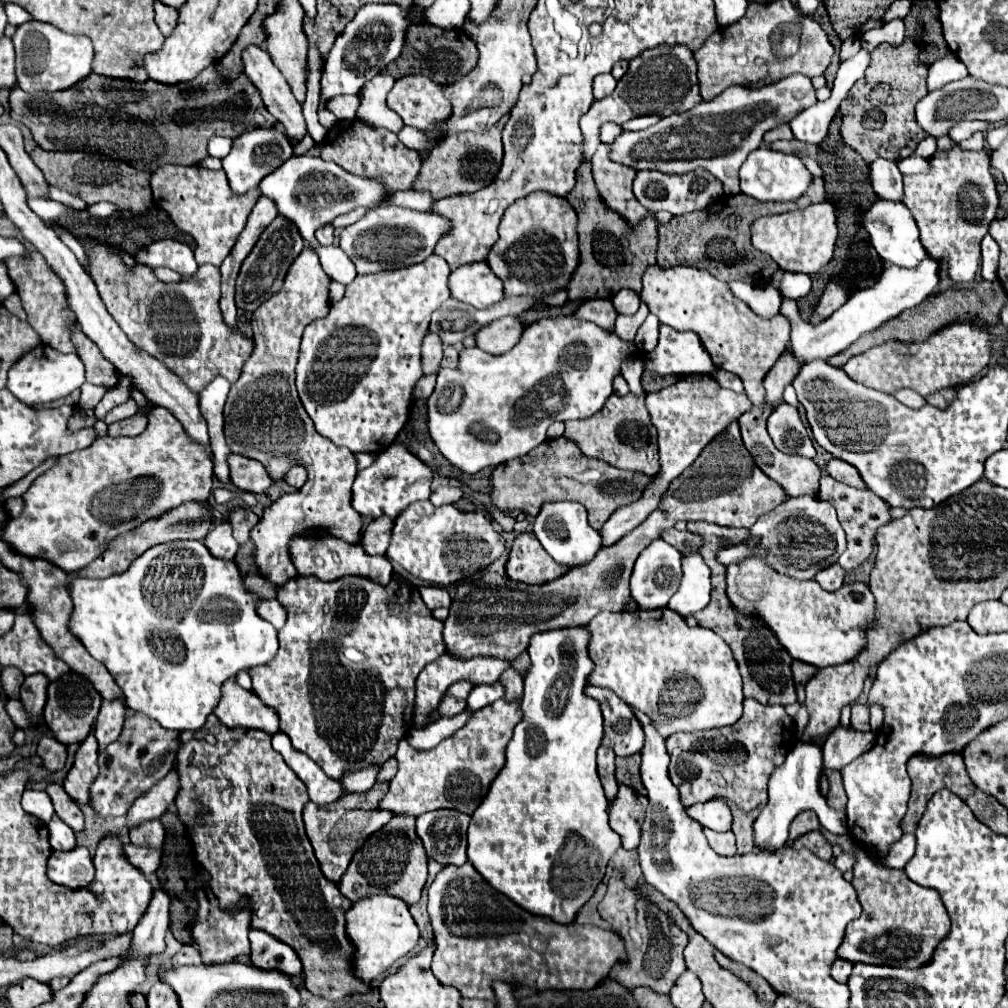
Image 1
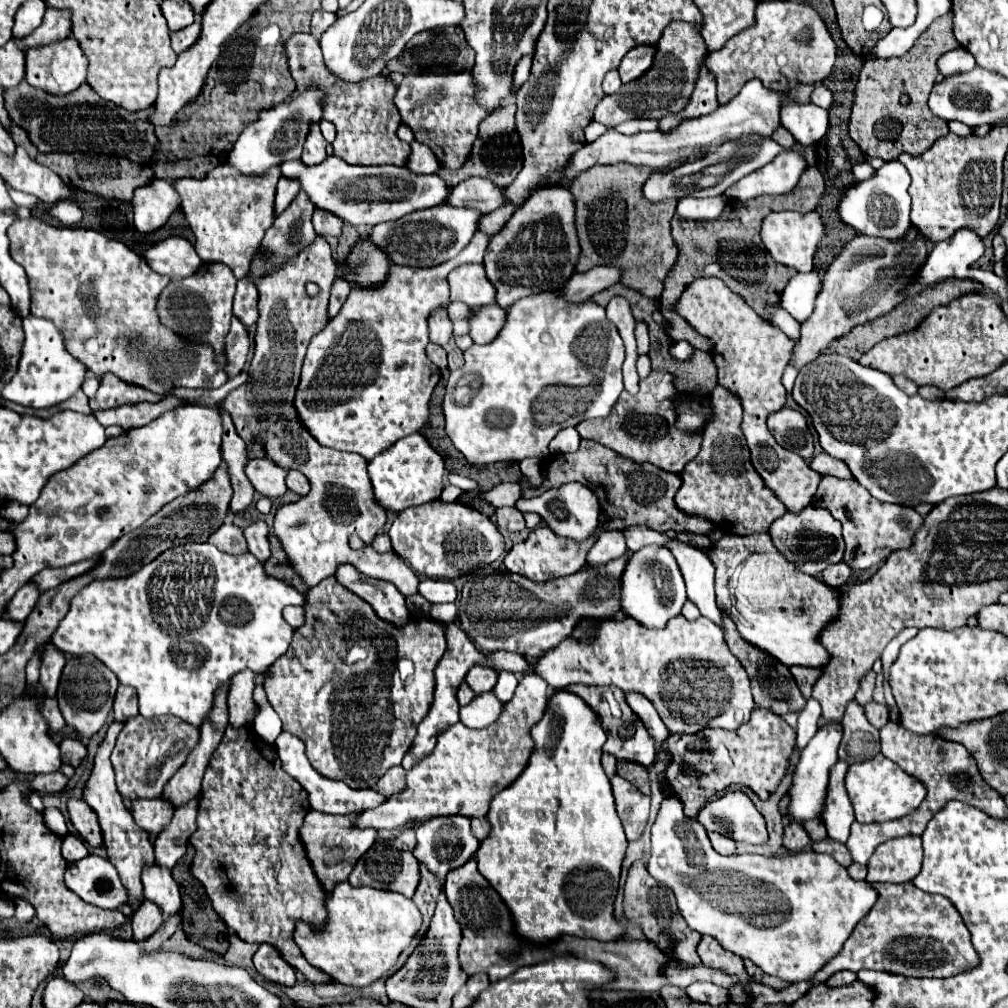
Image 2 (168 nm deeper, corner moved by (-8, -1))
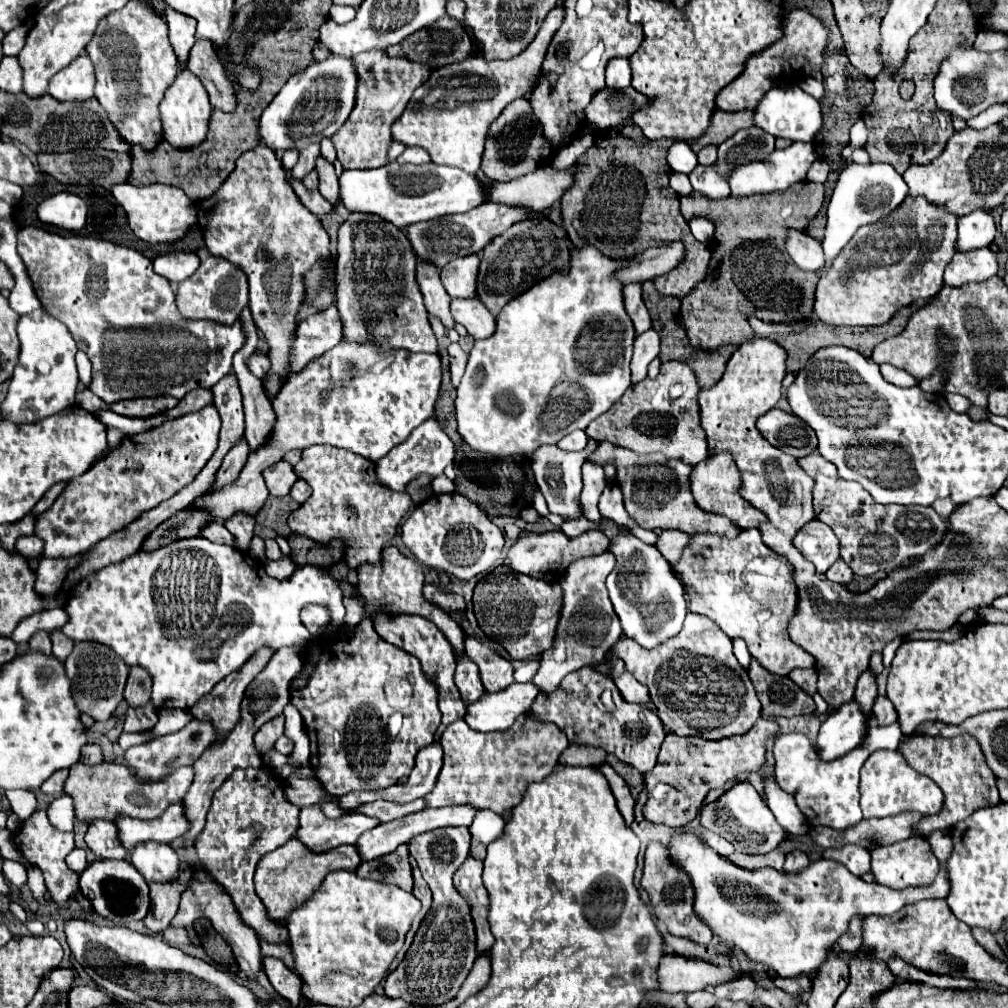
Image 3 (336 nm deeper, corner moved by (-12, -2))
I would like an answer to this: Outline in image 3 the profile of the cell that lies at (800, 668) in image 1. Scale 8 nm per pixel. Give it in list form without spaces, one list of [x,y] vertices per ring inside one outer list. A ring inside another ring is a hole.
[[[796,668],[796,670],[792,670],[792,672],[788,674],[788,678],[790,678],[792,682],[796,682],[800,688],[804,688],[810,696],[816,694],[816,680],[818,680],[818,674],[816,674],[814,668],[806,668],[806,670]]]

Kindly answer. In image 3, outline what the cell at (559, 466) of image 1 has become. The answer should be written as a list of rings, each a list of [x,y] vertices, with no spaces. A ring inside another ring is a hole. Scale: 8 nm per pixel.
[[[600,442],[596,452],[590,456],[592,462],[606,466],[614,464],[618,470],[618,486],[624,492],[624,506],[628,514],[646,530],[680,530],[686,534],[720,534],[736,538],[740,528],[730,518],[720,514],[708,514],[700,510],[690,492],[692,466],[682,460],[668,458],[664,454],[638,454],[626,448],[616,448],[610,442]]]

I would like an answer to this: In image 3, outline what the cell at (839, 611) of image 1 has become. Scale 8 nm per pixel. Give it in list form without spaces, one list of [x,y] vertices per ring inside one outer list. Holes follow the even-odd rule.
[[[756,528],[742,530],[736,538],[724,538],[716,534],[696,534],[690,536],[690,542],[682,550],[682,556],[676,564],[670,564],[672,572],[680,580],[680,584],[686,590],[688,596],[688,610],[694,614],[708,616],[728,638],[742,638],[748,644],[748,650],[752,658],[760,662],[768,672],[776,676],[786,676],[794,668],[812,668],[814,658],[796,646],[788,638],[788,620],[796,612],[798,596],[796,596],[796,584],[794,584],[794,572],[792,564],[772,552],[768,546],[764,546],[760,532]]]

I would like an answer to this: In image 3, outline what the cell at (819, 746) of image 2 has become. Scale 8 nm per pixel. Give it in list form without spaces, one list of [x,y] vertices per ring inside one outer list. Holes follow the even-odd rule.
[[[850,700],[836,708],[820,726],[816,750],[822,760],[830,762],[834,758],[846,756],[850,750],[860,746],[868,732],[870,718],[862,714],[860,704]]]

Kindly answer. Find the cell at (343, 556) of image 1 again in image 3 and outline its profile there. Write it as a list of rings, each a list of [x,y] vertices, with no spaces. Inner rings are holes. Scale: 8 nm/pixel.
[[[382,612],[376,616],[376,622],[374,622],[374,628],[376,632],[386,640],[386,642],[392,642],[394,646],[406,650],[408,654],[416,656],[422,664],[422,670],[424,670],[424,676],[430,678],[430,682],[434,682],[436,690],[438,690],[438,708],[442,712],[442,724],[440,728],[436,730],[436,742],[440,740],[440,734],[446,730],[448,724],[452,724],[454,720],[460,720],[466,716],[466,706],[462,704],[462,698],[460,698],[460,692],[456,690],[456,684],[452,680],[454,676],[454,668],[456,668],[456,660],[454,660],[454,652],[452,652],[452,646],[450,642],[444,638],[444,634],[436,628],[434,622],[428,622],[426,618],[420,618],[420,616],[396,616],[396,618],[386,618]]]

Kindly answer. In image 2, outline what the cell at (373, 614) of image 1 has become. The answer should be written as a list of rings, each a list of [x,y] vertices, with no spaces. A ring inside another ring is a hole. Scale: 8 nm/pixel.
[[[326,577],[306,593],[304,611],[306,621],[294,631],[288,651],[266,671],[264,689],[268,701],[282,719],[282,729],[302,737],[308,761],[314,769],[330,779],[344,781],[352,789],[376,789],[376,781],[386,773],[386,769],[402,763],[404,755],[412,747],[416,727],[432,703],[434,667],[446,651],[446,627],[440,627],[434,619],[418,617],[416,613],[410,613],[406,625],[392,627],[390,621],[376,617],[372,605],[336,583],[334,577]],[[362,641],[368,651],[366,659],[346,665],[344,657],[348,649],[354,643],[362,645]],[[400,657],[412,659],[414,663],[414,673],[406,679],[400,679],[396,669],[396,661]]]

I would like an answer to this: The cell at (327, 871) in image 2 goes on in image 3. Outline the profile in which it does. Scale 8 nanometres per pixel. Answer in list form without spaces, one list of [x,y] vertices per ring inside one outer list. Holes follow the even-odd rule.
[[[290,838],[284,846],[266,854],[260,860],[260,866],[256,866],[256,874],[254,874],[256,894],[264,902],[268,916],[276,922],[282,922],[292,912],[292,908],[296,908],[298,904],[310,898],[310,894],[322,884],[328,872],[334,872],[334,870],[354,872],[358,864],[360,864],[360,856],[356,846],[338,846],[334,850],[314,854],[304,844],[300,844],[300,840]]]

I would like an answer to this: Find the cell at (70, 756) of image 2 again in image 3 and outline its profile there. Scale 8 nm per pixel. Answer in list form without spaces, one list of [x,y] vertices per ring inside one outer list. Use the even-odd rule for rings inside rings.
[[[88,744],[82,750],[80,762],[84,762],[84,764],[100,764],[102,760],[104,760],[104,754],[102,754],[102,748],[98,744]]]

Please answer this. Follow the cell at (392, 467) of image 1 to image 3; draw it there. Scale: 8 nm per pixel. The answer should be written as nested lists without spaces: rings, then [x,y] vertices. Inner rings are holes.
[[[432,416],[432,418],[428,418],[428,422],[422,422],[416,430],[412,430],[412,434],[402,444],[394,446],[384,458],[380,458],[376,462],[376,474],[378,474],[380,484],[384,484],[386,488],[404,492],[406,486],[410,484],[410,480],[414,480],[418,474],[426,472],[432,478],[436,478],[444,472],[444,468],[452,460],[454,460],[454,444],[448,438],[448,434],[442,430],[438,420]]]

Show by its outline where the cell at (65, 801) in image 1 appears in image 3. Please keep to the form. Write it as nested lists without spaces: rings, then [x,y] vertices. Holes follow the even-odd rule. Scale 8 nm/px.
[[[94,820],[86,832],[86,844],[96,858],[128,858],[128,852],[120,846],[118,828],[114,822]]]

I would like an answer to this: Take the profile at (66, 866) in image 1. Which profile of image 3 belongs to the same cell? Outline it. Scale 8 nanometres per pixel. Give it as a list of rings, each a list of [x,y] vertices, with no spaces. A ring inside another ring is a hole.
[[[96,860],[92,862],[80,876],[80,890],[84,898],[90,900],[92,908],[112,920],[114,924],[128,924],[134,920],[146,918],[150,910],[150,896],[148,896],[148,884],[144,882],[144,876],[132,866],[128,860]]]

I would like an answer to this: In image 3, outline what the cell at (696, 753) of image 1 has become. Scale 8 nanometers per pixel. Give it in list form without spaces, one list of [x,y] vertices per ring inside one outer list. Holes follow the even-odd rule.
[[[758,718],[746,734],[730,736],[718,742],[708,742],[704,738],[682,738],[670,732],[658,754],[658,764],[652,772],[644,774],[648,792],[648,802],[642,810],[644,818],[648,822],[666,824],[670,828],[690,824],[712,788],[722,788],[726,782],[736,780],[736,774],[754,772],[764,764],[764,742],[776,734],[780,734],[778,724],[764,718]]]

